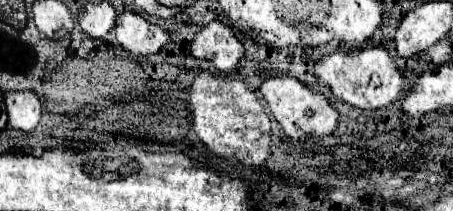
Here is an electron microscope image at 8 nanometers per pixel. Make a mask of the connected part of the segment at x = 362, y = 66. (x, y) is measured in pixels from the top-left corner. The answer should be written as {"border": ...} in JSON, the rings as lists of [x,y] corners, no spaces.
{"border":[[[365,48],[361,52],[335,52],[323,56],[317,62],[315,74],[327,86],[331,86],[335,98],[343,100],[345,104],[363,108],[363,110],[379,110],[385,108],[403,96],[405,88],[405,74],[395,66],[387,48]]]}

